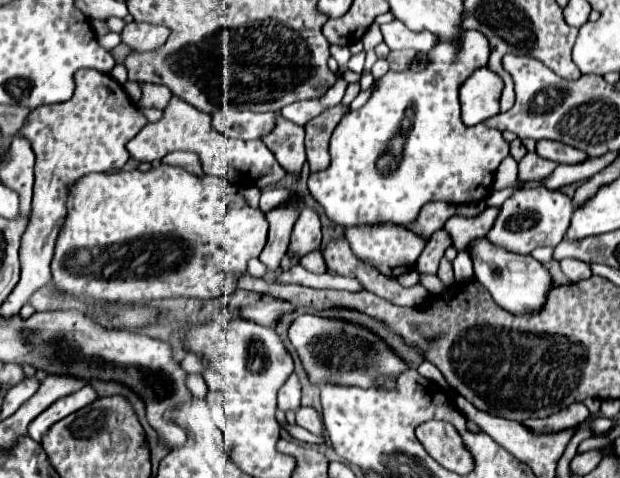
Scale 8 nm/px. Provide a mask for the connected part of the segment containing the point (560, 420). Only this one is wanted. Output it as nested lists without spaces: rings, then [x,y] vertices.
[[[573,403],[571,407],[565,407],[547,419],[529,419],[523,425],[531,427],[533,431],[563,431],[579,425],[585,419],[585,410],[588,409],[583,403]]]

